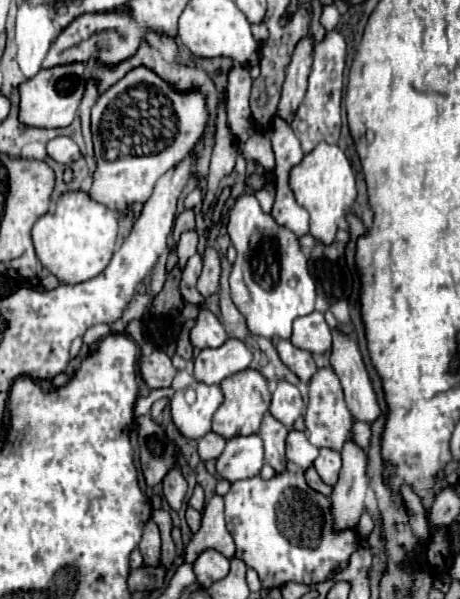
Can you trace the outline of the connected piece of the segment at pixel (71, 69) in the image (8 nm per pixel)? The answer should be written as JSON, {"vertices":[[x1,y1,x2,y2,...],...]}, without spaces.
{"vertices":[[65,64,49,70,39,70,35,78,25,80,19,86,19,122,35,128,65,128,77,116,79,102,85,92,87,80,83,78,85,64]]}

